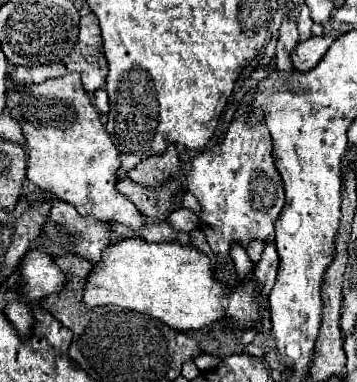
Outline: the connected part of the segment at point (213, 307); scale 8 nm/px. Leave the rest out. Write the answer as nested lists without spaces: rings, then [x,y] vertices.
[[[138,237],[122,239],[118,243],[108,245],[102,251],[102,259],[94,265],[92,273],[88,275],[82,301],[84,301],[86,307],[118,305],[118,307],[124,307],[124,309],[146,313],[146,315],[152,315],[152,317],[160,319],[162,323],[166,323],[166,325],[170,325],[170,327],[174,327],[178,331],[210,327],[212,323],[220,321],[224,315],[238,321],[240,327],[254,329],[256,321],[260,317],[258,285],[256,285],[254,279],[250,279],[250,281],[242,283],[240,287],[230,289],[226,293],[226,289],[222,289],[220,283],[212,279],[212,275],[210,275],[210,259],[204,253],[196,251],[194,247],[182,247],[180,243],[148,243],[144,239],[138,239]]]

